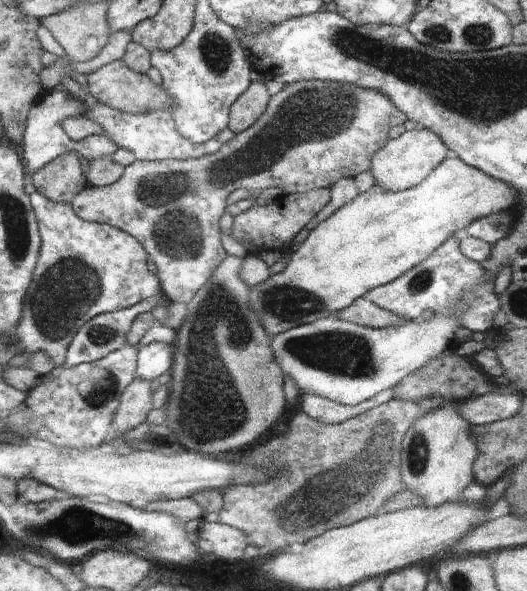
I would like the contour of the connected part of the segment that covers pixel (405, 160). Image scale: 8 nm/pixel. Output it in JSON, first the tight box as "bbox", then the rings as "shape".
{"bbox":[370,128,450,191],"shape":[[[424,128],[405,131],[398,138],[390,139],[373,156],[370,172],[375,184],[387,191],[401,191],[416,186],[442,164],[446,156],[450,156],[449,148],[434,132]]]}

